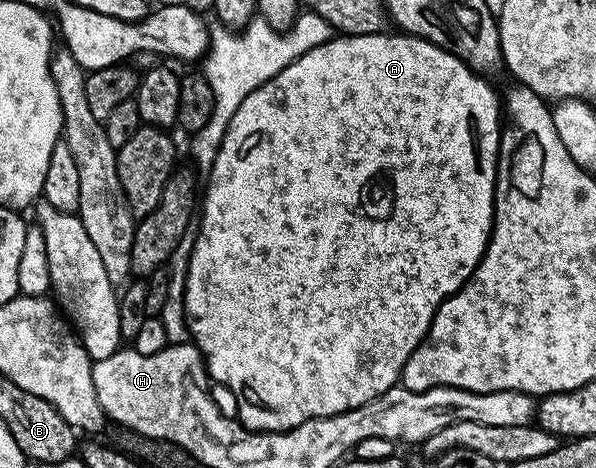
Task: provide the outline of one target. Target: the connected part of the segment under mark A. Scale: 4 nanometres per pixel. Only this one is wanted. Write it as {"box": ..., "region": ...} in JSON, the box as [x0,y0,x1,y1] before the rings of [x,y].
{"box":[185,32,501,430],"region":[[[384,32],[382,34],[366,34],[365,36],[333,36],[325,44],[305,52],[305,56],[289,64],[277,76],[270,78],[261,88],[249,92],[245,100],[241,100],[241,108],[233,112],[233,120],[229,120],[229,128],[223,137],[221,148],[213,160],[207,178],[207,191],[201,194],[201,213],[197,218],[197,233],[193,252],[187,269],[187,283],[185,284],[185,316],[187,327],[193,335],[193,344],[203,353],[203,362],[207,365],[207,376],[212,383],[220,382],[225,389],[231,390],[235,402],[239,405],[238,421],[248,430],[292,430],[297,424],[305,424],[314,418],[337,416],[346,410],[357,408],[396,385],[403,377],[403,369],[409,356],[427,336],[427,329],[440,304],[450,294],[456,294],[475,273],[477,264],[487,250],[487,240],[491,232],[491,224],[495,217],[495,169],[499,167],[499,136],[501,133],[501,98],[495,95],[484,75],[466,66],[460,58],[453,56],[448,50],[434,46],[423,38],[408,36],[402,32]]]}

